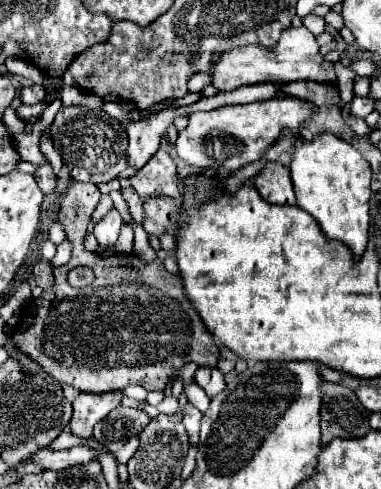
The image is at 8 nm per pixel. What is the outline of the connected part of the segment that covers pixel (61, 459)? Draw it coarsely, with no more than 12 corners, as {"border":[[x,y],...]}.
{"border":[[91,447],[39,449],[29,461],[43,469],[67,469],[95,461]]}

